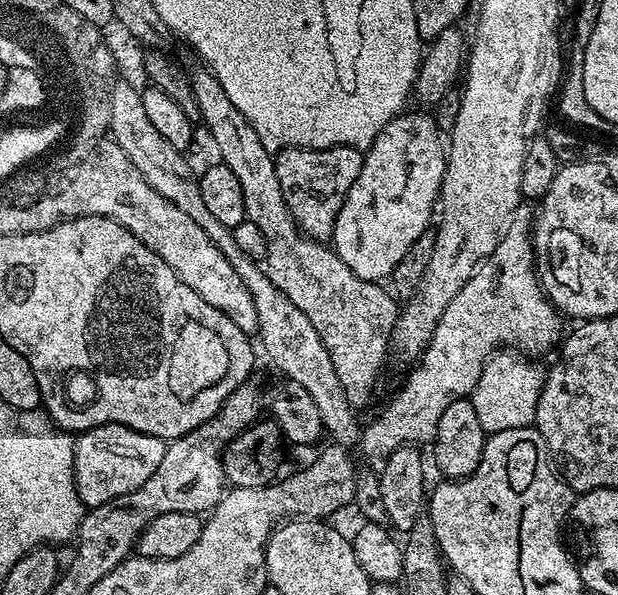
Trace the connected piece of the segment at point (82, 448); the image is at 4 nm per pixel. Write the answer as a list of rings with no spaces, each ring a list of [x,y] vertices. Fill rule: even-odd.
[[[104,424],[95,426],[80,433],[73,442],[73,485],[81,503],[92,510],[103,506],[103,502],[111,502],[111,498],[119,498],[123,494],[131,494],[155,474],[159,462],[163,462],[166,441],[155,438],[151,434],[143,434],[139,430],[131,430],[122,424]]]

